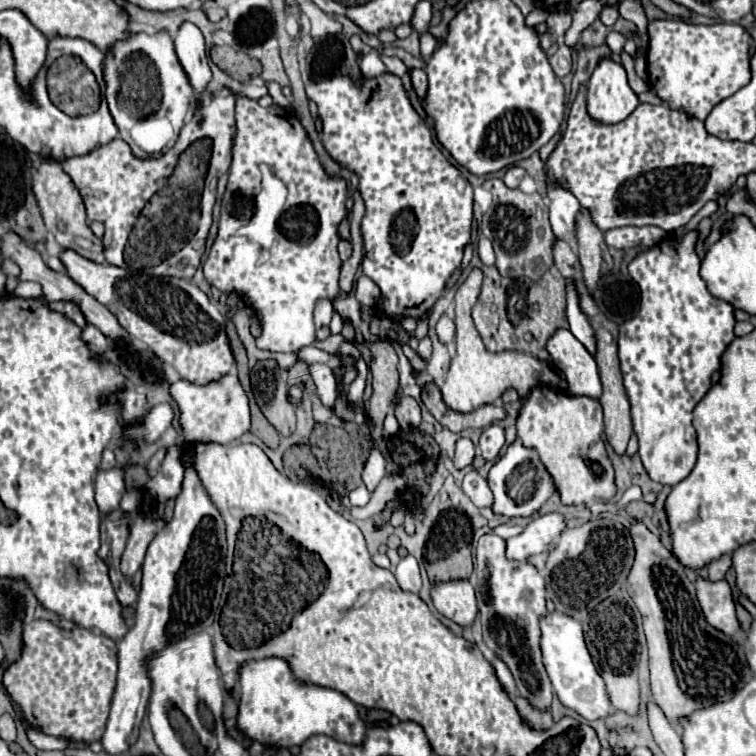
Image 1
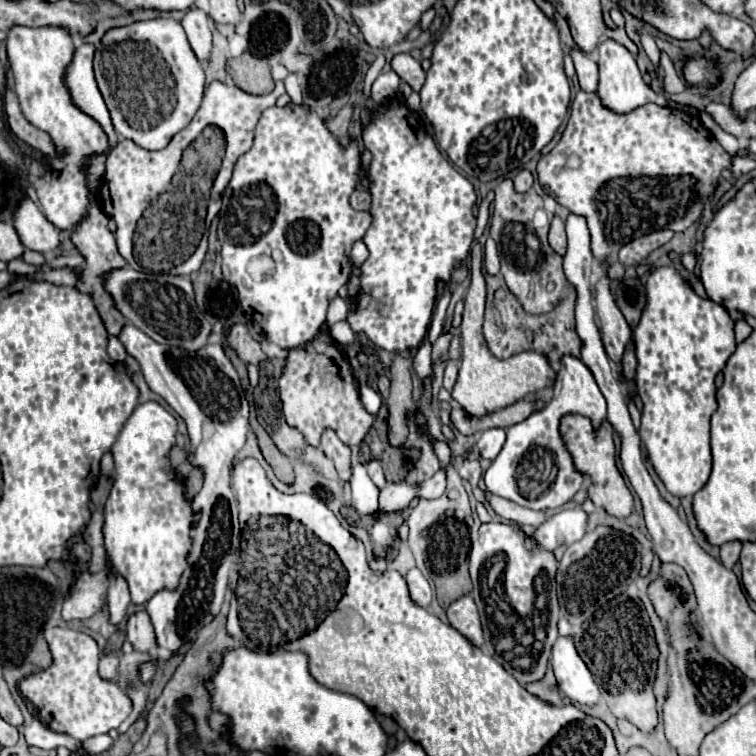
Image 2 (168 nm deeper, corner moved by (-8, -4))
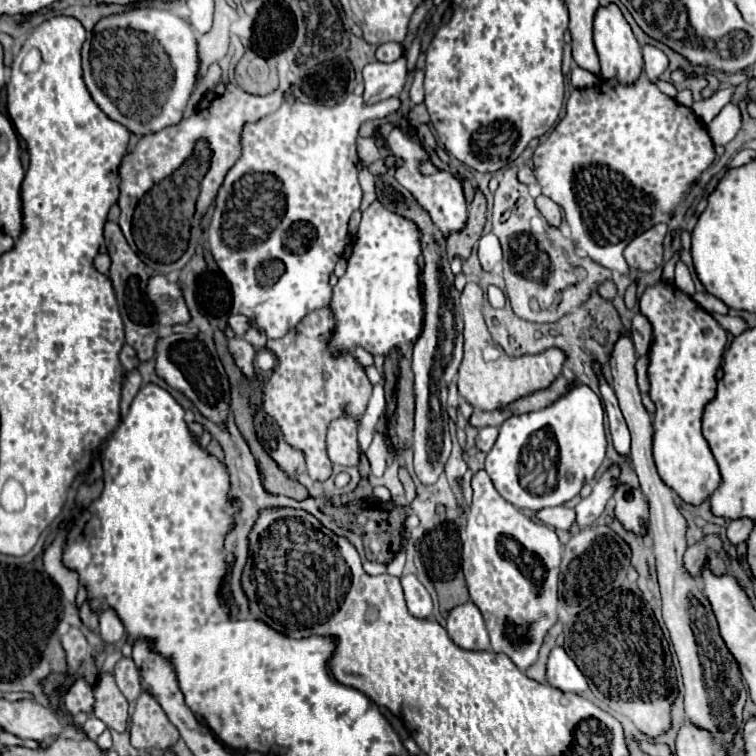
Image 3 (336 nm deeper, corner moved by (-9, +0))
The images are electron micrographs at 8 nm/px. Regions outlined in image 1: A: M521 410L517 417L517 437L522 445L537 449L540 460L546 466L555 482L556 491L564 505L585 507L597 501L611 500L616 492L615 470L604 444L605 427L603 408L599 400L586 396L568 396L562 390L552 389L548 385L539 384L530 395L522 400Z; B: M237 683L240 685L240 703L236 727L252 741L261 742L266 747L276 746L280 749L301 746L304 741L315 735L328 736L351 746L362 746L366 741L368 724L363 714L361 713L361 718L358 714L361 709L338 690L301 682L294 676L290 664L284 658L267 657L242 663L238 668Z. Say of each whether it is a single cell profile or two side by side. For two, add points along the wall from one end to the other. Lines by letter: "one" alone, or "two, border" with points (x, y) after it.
A: one
B: one

